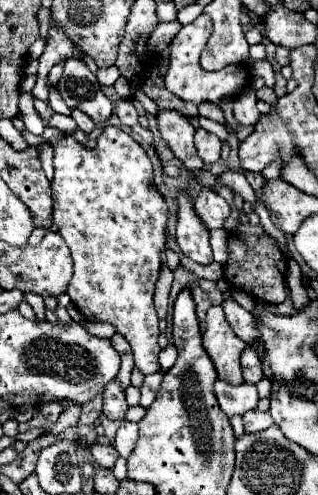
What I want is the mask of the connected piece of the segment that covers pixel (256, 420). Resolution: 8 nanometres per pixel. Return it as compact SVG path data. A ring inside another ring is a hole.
M259 409L247 411L243 415L243 421L245 421L245 431L247 433L257 433L257 431L263 431L263 429L273 425L273 417L267 411L259 411Z

